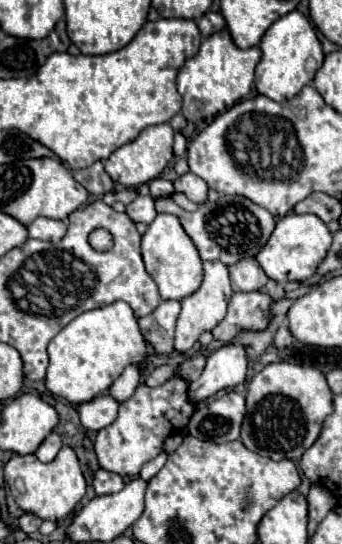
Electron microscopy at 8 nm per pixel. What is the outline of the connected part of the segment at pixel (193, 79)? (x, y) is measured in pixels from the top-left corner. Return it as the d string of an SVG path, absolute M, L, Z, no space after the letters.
M220 30L202 40L202 46L196 56L188 58L176 76L176 88L182 96L182 114L188 122L210 120L220 112L232 108L238 100L246 98L252 90L254 82L254 68L260 60L260 48L238 48L228 30Z

